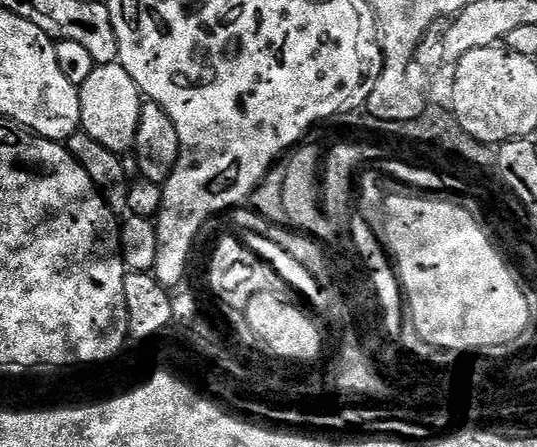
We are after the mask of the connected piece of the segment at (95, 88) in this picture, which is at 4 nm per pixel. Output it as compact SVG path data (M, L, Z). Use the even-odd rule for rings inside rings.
M119 63L100 64L89 74L89 79L84 84L78 85L79 101L81 102L81 128L89 134L89 138L97 138L101 146L109 146L109 150L120 154L127 154L135 147L135 135L141 118L145 100L139 87L129 78L129 74Z

